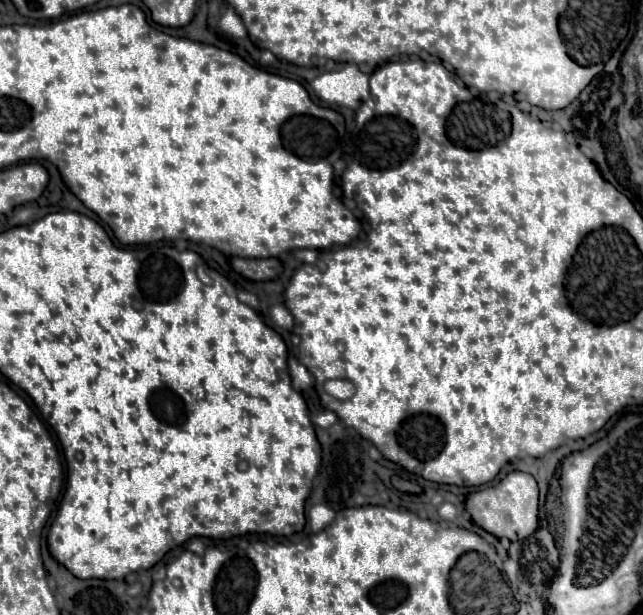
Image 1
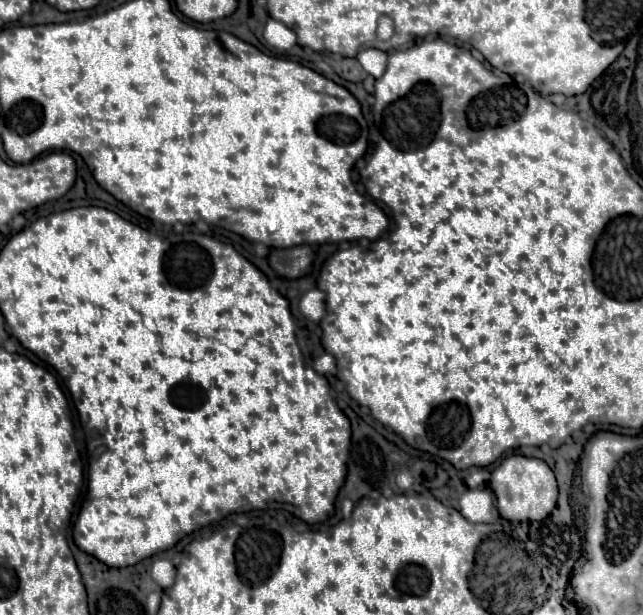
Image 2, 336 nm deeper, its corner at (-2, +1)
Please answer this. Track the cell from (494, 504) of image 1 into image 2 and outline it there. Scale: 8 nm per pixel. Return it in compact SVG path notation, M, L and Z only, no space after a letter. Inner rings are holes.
M507 456L493 472L489 480L491 490L497 496L497 510L511 522L535 522L551 514L557 504L557 480L553 470L539 458Z

